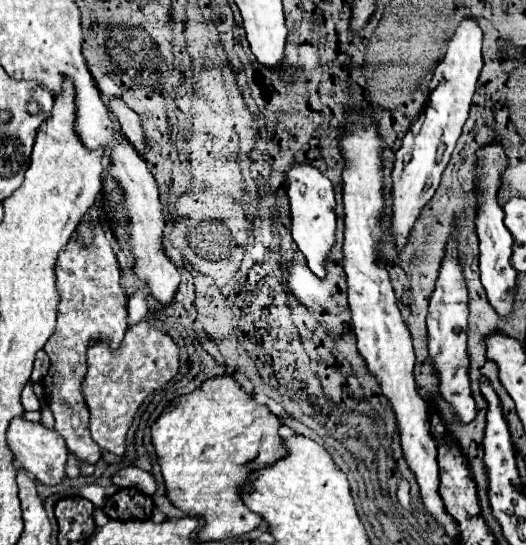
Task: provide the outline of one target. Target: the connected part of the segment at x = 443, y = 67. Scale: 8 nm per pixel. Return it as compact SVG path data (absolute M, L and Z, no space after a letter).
M464 18L454 36L448 40L448 50L444 58L438 62L434 70L434 78L430 82L430 96L420 112L420 116L410 124L408 132L402 138L400 148L394 152L392 166L392 224L390 232L394 238L394 248L400 252L408 244L408 236L420 210L432 200L440 176L450 160L454 150L452 138L460 138L462 126L468 118L472 96L476 90L476 80L482 72L482 30L474 18Z

